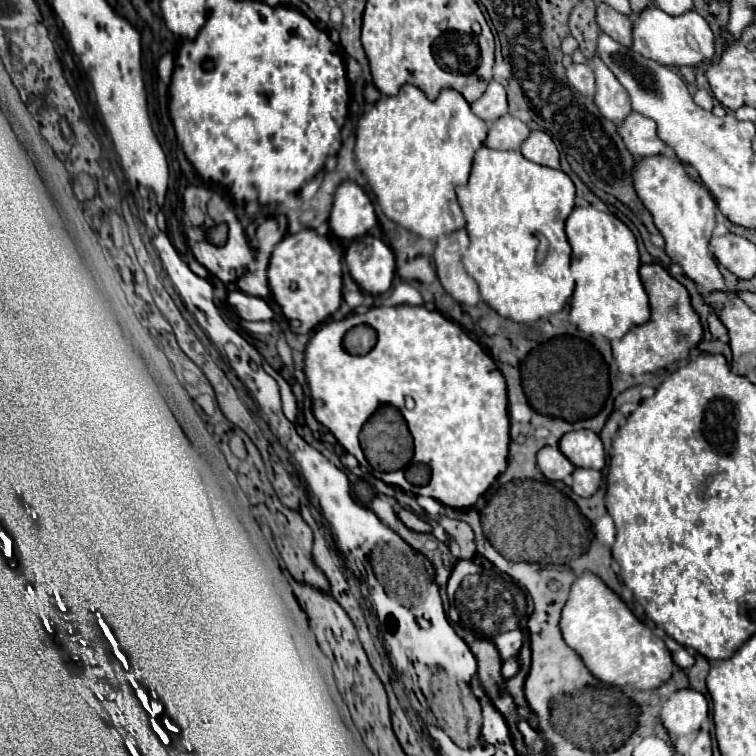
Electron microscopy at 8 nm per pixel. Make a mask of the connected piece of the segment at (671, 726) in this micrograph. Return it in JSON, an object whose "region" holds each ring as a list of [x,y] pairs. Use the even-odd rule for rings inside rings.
{"region":[[[695,689],[675,691],[661,707],[661,723],[669,737],[697,733],[707,717],[709,703]]]}

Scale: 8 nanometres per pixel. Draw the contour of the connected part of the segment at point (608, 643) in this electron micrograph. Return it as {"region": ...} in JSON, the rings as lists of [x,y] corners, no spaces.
{"region":[[[583,573],[571,587],[569,601],[561,613],[565,643],[579,653],[597,679],[633,689],[655,689],[673,673],[671,653],[661,637],[645,627],[631,609],[593,573]]]}

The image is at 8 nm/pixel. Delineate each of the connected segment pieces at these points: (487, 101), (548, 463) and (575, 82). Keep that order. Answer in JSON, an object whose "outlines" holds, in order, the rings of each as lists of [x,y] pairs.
{"outlines":[[[[491,81],[487,91],[481,95],[481,99],[477,99],[471,105],[471,109],[485,123],[493,123],[501,115],[505,115],[509,109],[507,109],[507,93],[505,93],[503,85],[499,85],[497,81]]],[[[543,447],[537,453],[537,465],[542,475],[549,481],[565,481],[575,469],[557,447]]],[[[571,65],[567,69],[567,79],[577,91],[581,91],[581,95],[595,93],[595,75],[589,65]]]]}

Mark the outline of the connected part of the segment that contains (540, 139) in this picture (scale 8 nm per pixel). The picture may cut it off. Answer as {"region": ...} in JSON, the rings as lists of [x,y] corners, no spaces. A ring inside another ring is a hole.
{"region":[[[533,131],[521,145],[521,155],[539,165],[547,165],[553,169],[559,167],[559,151],[545,131]]]}

